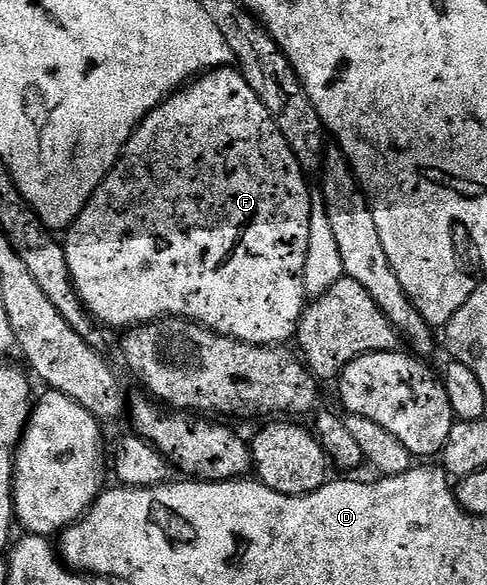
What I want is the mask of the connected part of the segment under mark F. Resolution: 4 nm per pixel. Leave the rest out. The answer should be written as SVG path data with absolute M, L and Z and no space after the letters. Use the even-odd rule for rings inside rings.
M231 65L204 71L145 116L138 129L131 134L131 140L123 147L123 156L119 158L115 168L104 177L103 184L92 193L85 209L66 232L69 273L83 304L91 310L100 324L111 329L134 329L144 323L154 323L160 317L178 317L183 321L210 327L218 335L240 339L242 343L283 345L294 340L305 310L303 270L305 257L309 254L309 221L313 194L312 188L307 188L306 178L308 176L303 166L297 161L293 149L289 149L275 118L269 113L253 85L245 79L243 72Z

